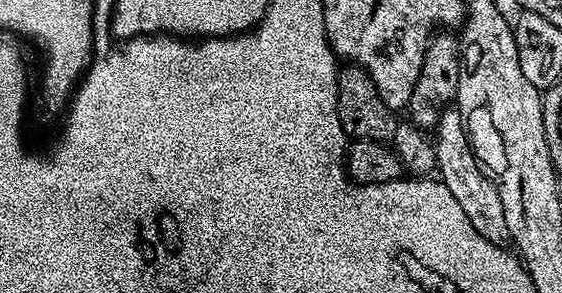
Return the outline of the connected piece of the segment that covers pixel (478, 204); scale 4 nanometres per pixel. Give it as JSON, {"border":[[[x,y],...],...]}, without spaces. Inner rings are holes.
{"border":[[[456,108],[442,109],[441,118],[435,127],[436,134],[437,172],[441,181],[450,189],[455,200],[459,200],[467,220],[471,220],[471,224],[481,236],[498,244],[508,243],[510,236],[507,219],[503,216],[503,200],[499,200],[495,184],[487,177],[475,156],[469,134],[465,131],[461,111]]]}

